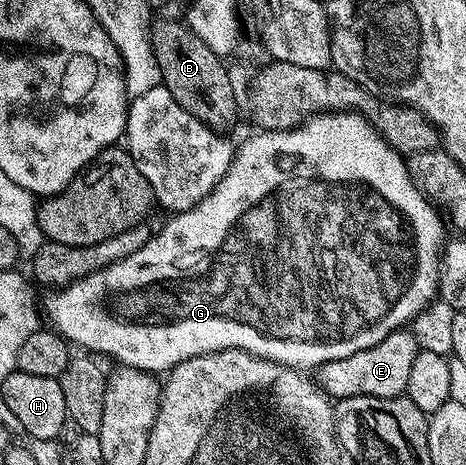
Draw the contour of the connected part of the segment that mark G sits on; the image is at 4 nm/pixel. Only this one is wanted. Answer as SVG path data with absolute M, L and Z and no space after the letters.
M354 113L316 115L297 129L271 129L255 134L243 145L237 146L234 162L217 188L196 207L173 214L169 218L171 221L159 233L157 230L150 241L140 247L140 251L128 255L128 259L112 263L107 269L51 292L54 294L46 301L46 317L51 321L49 324L53 332L75 346L78 344L82 348L79 350L94 355L107 353L118 360L119 366L142 369L155 375L165 374L193 357L225 349L243 349L281 365L293 365L296 369L310 371L313 365L321 367L380 343L388 334L413 322L417 314L435 300L443 218L439 210L415 187L406 170L403 154L391 148L365 118Z

